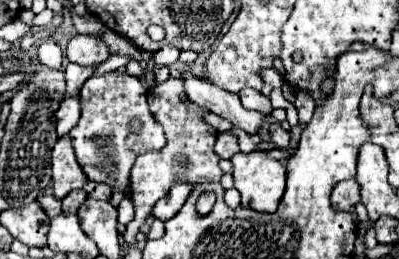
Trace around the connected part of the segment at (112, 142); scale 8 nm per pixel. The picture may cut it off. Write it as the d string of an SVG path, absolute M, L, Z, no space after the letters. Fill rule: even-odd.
M112 70L102 76L90 76L80 88L82 116L80 122L70 130L72 146L76 150L76 158L88 176L88 180L106 182L112 188L120 188L124 194L130 190L130 168L138 154L160 150L166 144L162 126L150 116L146 104L146 88L142 82L126 72ZM130 120L142 120L142 132L130 130Z

